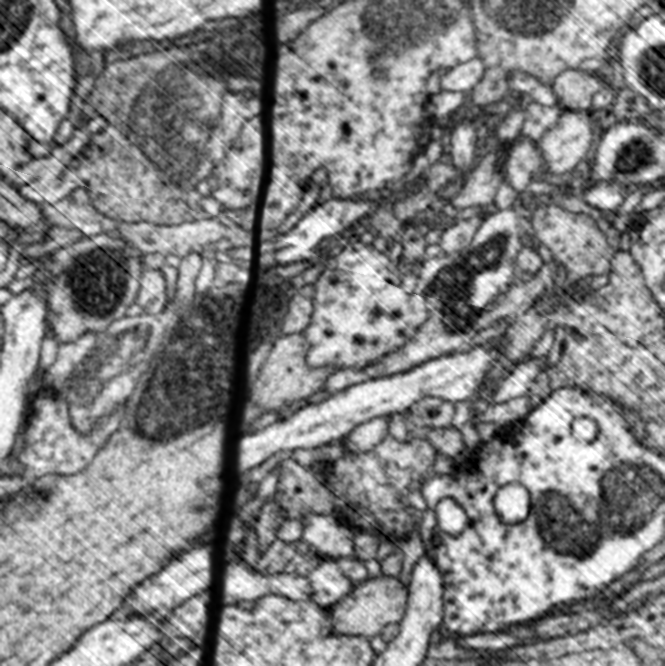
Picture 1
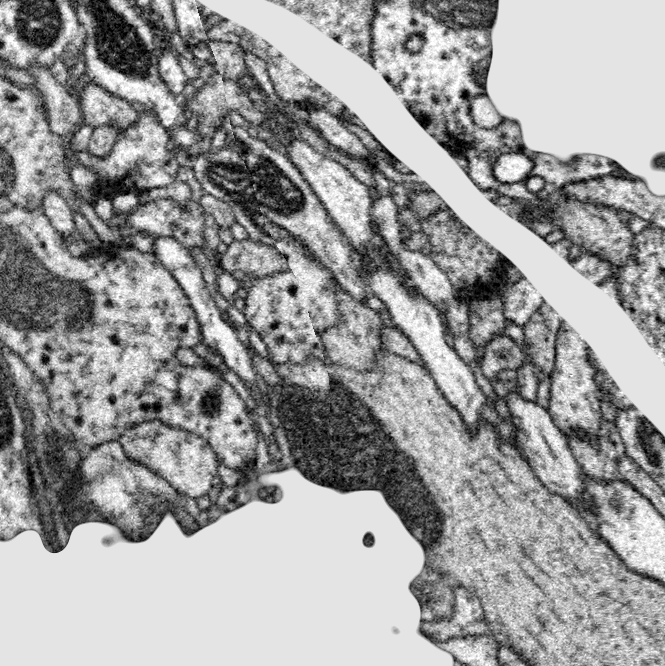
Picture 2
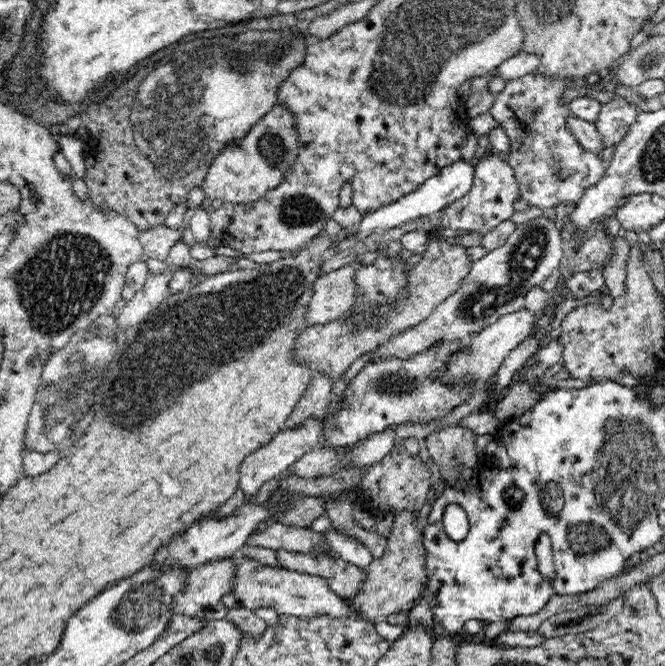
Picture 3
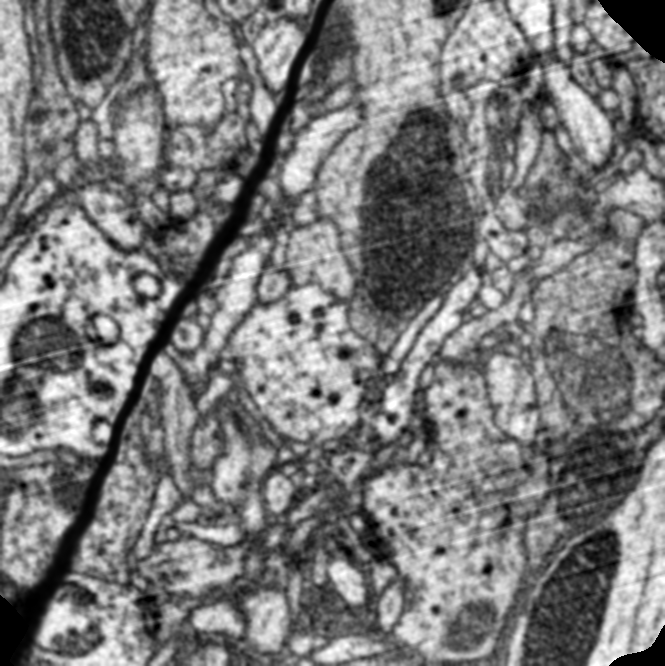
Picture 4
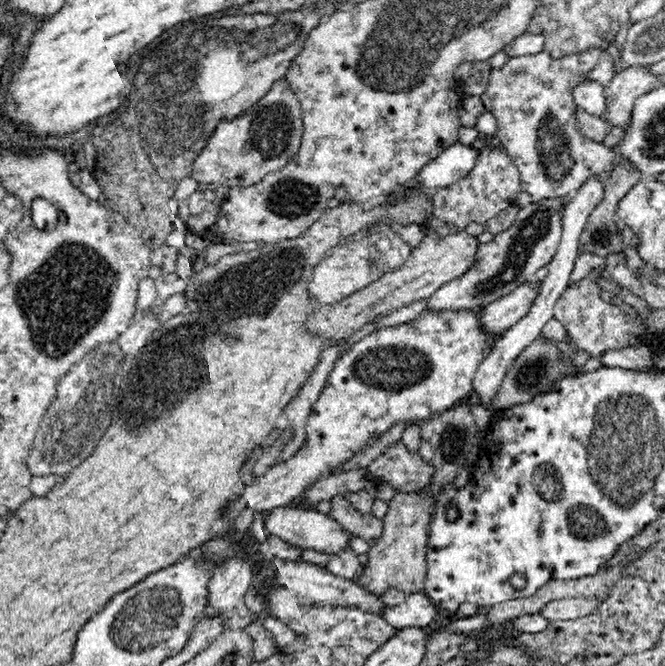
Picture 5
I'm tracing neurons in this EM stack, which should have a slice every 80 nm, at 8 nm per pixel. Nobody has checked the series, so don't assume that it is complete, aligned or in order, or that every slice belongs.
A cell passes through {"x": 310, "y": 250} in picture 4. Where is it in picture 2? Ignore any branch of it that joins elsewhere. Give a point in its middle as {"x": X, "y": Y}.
{"x": 353, "y": 342}

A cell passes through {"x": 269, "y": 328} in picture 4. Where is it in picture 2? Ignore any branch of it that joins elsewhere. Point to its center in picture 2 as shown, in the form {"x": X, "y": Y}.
{"x": 299, "y": 318}

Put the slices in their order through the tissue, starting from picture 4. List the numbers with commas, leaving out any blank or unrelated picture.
4, 1, 2, 3, 5

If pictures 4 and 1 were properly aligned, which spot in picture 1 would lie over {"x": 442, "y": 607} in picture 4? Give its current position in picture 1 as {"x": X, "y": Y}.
{"x": 408, "y": 47}

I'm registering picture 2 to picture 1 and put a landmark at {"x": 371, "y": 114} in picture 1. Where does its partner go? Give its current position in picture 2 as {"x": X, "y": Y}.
{"x": 113, "y": 309}

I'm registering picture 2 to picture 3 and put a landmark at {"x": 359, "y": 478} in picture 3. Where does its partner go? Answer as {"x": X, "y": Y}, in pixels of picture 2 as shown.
{"x": 463, "y": 285}

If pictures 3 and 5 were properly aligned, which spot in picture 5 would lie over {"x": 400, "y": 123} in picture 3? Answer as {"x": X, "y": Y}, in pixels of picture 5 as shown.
{"x": 394, "y": 108}

